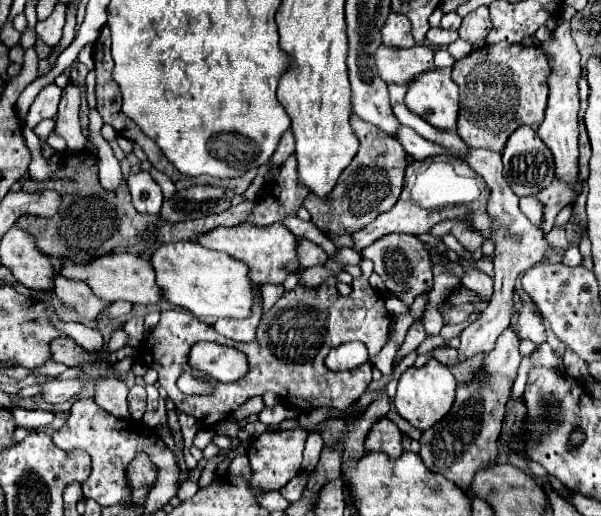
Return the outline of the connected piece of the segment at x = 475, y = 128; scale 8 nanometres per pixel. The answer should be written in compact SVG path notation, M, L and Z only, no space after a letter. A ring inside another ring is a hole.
M496 43L474 49L452 67L452 79L460 87L460 113L456 133L470 147L502 151L508 137L520 127L538 127L548 99L550 65L540 47ZM520 97L520 101L518 101Z

